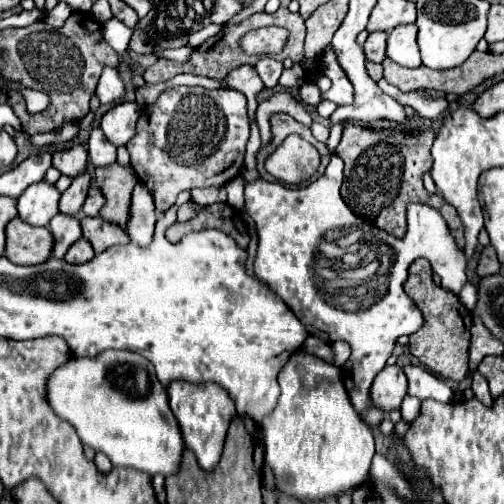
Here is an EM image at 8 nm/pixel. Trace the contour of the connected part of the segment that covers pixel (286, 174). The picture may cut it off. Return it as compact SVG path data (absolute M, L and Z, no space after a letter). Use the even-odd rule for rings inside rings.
M290 135L284 143L268 157L266 169L278 181L284 183L304 183L308 181L320 165L318 151L298 135Z

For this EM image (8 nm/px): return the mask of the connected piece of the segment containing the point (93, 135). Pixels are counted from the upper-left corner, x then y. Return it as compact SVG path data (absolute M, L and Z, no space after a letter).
M94 127L90 131L88 155L90 155L90 161L96 167L104 167L104 165L110 165L110 163L116 161L116 147L104 137L104 133L102 133L100 127Z

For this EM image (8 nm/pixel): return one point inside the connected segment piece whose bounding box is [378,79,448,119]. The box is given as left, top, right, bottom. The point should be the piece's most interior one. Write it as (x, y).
(428, 106)

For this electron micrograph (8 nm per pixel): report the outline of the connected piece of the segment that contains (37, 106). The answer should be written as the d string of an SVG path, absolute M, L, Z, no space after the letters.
M24 87L20 89L20 93L26 99L28 113L40 113L50 105L50 97L46 93L40 93L40 91L34 91L34 89L24 89Z

